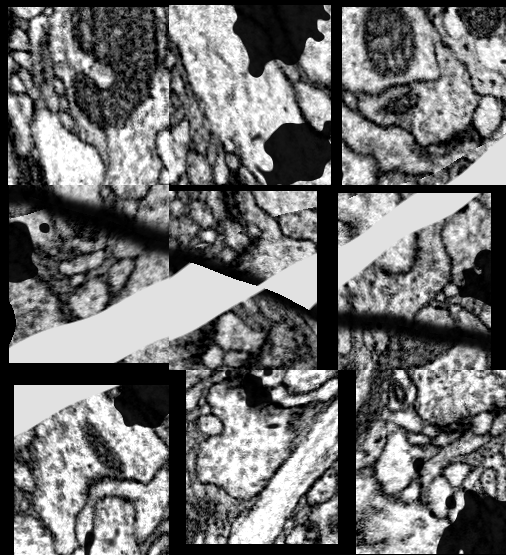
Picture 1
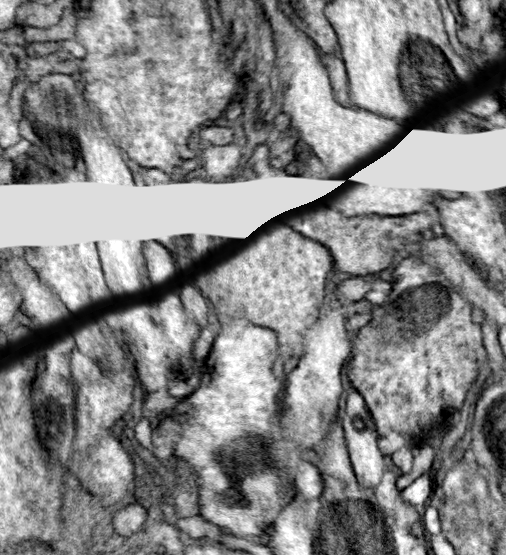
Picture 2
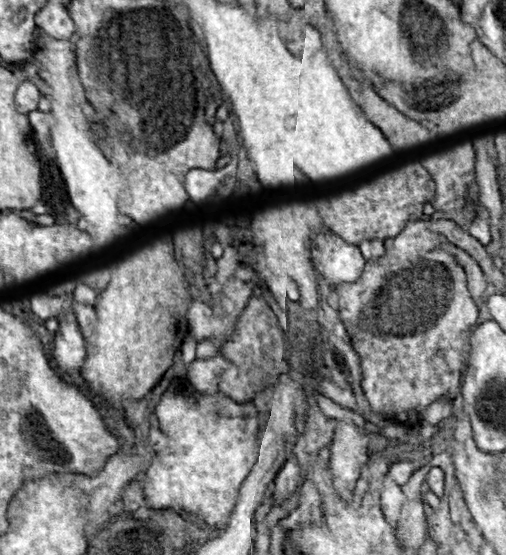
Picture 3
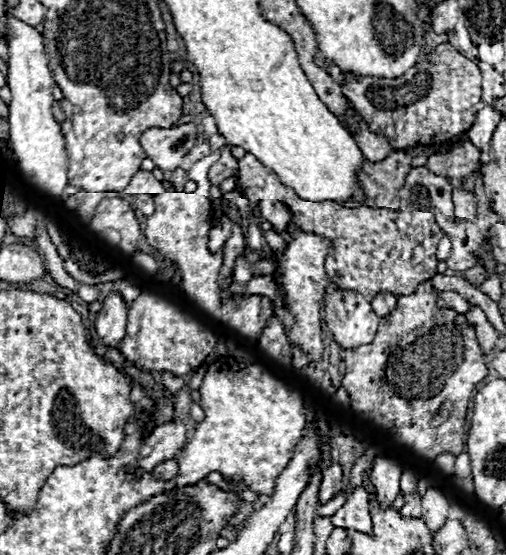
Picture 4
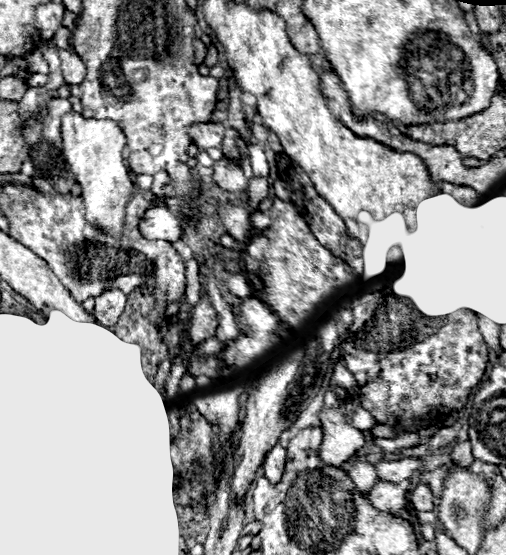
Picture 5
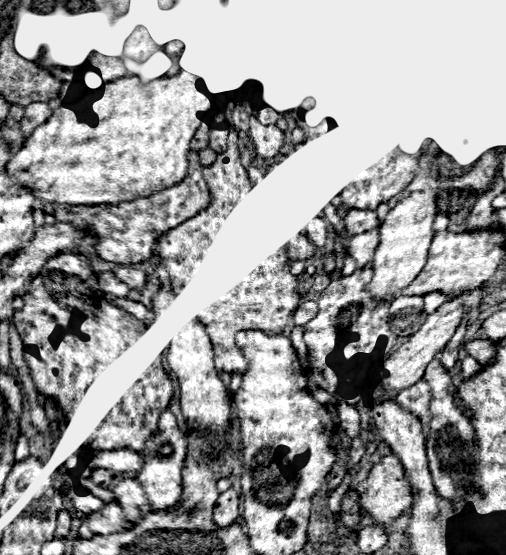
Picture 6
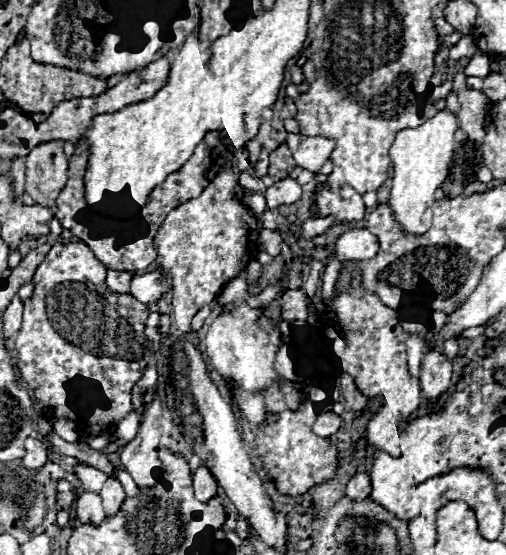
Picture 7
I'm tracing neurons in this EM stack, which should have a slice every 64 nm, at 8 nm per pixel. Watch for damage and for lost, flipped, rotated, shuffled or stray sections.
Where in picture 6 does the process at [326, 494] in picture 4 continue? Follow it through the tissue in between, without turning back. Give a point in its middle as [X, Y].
[227, 510]

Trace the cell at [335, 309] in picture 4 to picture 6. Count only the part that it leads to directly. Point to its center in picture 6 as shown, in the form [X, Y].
[133, 277]

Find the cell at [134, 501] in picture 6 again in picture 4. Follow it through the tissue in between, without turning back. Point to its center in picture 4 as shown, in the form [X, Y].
[435, 506]

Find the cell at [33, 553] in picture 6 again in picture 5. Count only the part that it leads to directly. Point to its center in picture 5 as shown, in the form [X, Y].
[465, 508]

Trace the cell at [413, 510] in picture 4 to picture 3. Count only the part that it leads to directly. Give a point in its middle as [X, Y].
[373, 474]

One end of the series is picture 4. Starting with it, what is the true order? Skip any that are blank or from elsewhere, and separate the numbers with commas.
4, 3, 1, 7, 5, 2, 6

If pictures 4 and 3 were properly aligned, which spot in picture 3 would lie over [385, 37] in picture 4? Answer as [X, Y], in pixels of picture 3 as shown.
[416, 34]

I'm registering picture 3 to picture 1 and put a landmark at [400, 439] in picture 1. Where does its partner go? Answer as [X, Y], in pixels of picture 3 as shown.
[349, 423]

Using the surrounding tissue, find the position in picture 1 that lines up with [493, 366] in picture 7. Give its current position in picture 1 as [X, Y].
[26, 299]

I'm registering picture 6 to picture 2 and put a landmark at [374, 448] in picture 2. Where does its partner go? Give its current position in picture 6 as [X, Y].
[148, 474]

